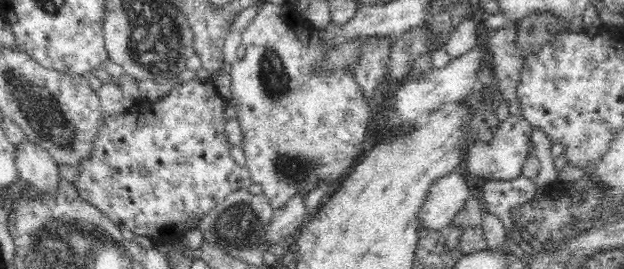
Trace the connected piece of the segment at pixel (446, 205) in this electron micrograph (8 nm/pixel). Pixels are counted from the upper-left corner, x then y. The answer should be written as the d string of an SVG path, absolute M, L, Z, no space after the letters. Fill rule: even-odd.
M461 172L437 178L419 210L419 224L422 228L444 231L453 222L456 214L465 206L471 196L471 188Z

